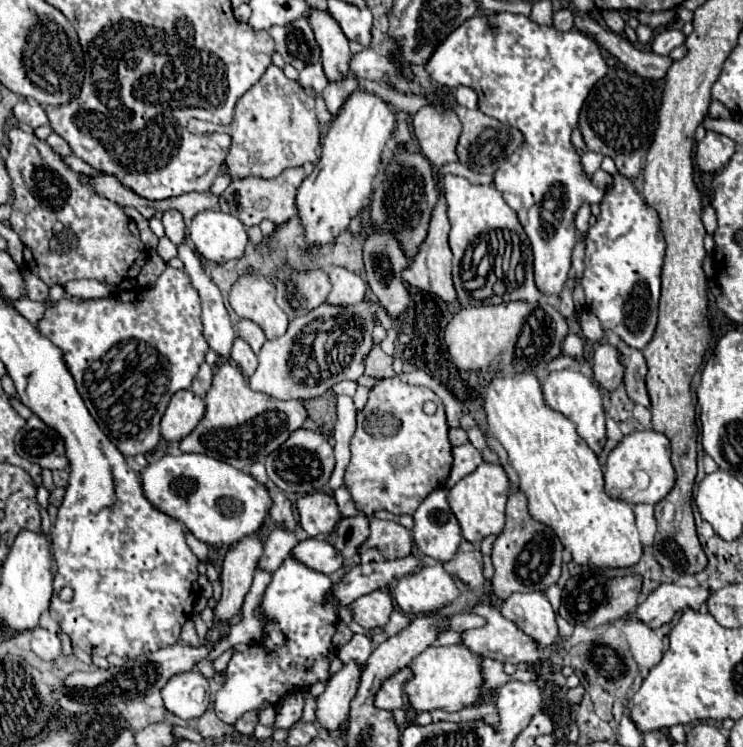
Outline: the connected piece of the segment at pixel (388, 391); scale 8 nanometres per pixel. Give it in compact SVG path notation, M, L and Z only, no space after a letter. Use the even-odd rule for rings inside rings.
M398 377L382 379L370 391L364 409L358 411L356 423L358 423L358 427L356 427L356 433L350 441L352 459L350 459L350 465L344 475L344 485L350 489L356 507L366 517L370 517L378 509L386 509L394 515L414 515L414 511L426 499L428 493L432 493L438 487L446 487L454 457L452 457L452 443L448 439L446 411L444 411L440 397L432 389L406 385ZM424 401L436 403L438 409L434 415L426 415L422 411Z

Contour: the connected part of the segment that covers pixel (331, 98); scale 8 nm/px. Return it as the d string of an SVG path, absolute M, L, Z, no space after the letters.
M346 77L346 79L342 79L342 81L338 81L338 83L330 83L328 87L326 87L326 91L322 91L322 97L324 97L324 101L326 101L326 107L328 107L328 111L336 117L338 113L340 113L340 109L342 109L342 105L346 103L346 99L356 91L356 77Z

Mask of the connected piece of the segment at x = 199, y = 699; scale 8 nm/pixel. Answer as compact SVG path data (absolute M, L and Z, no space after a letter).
M202 673L174 675L162 687L164 707L180 719L192 721L204 715L210 703L210 681Z

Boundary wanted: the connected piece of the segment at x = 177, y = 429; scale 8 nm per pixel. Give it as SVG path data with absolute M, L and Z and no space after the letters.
M182 389L172 395L170 405L162 417L162 437L170 443L186 437L204 415L204 399L190 389Z

